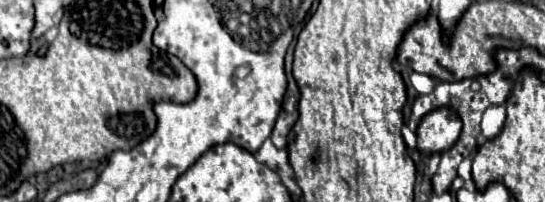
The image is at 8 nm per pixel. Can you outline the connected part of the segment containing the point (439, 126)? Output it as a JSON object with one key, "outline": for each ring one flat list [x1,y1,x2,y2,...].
{"outline":[[435,108,425,114,417,128,417,148,421,152,445,152,461,134,461,118,451,108]]}

